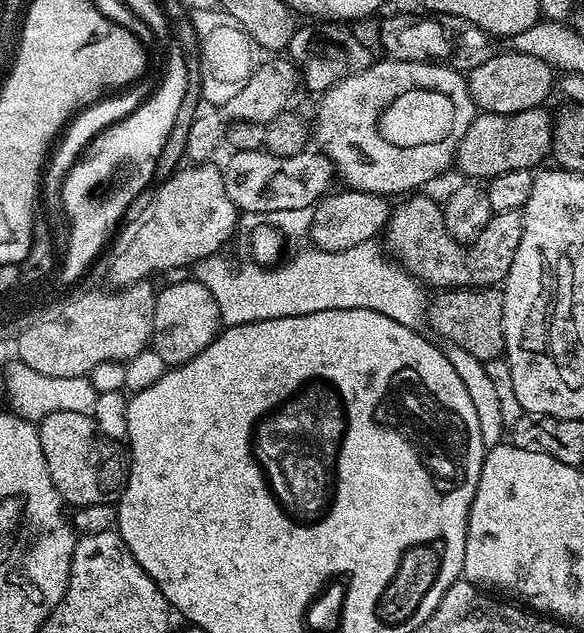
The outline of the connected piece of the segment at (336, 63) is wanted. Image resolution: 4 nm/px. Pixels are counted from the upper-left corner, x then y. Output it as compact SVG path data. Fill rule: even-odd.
M334 22L311 24L314 24L311 28L295 27L288 47L289 59L293 60L294 67L298 69L307 93L324 93L336 86L336 82L344 82L344 78L352 78L352 74L360 74L360 70L368 70L368 66L375 63L375 53L361 44L349 27Z

